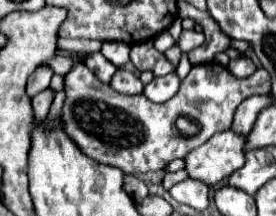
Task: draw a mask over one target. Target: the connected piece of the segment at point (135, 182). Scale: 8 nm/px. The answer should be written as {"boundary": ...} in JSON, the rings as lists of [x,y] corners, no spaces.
{"boundary":[[[124,177],[124,189],[132,195],[132,197],[146,197],[148,195],[148,189],[146,185],[138,179],[138,177]]]}

